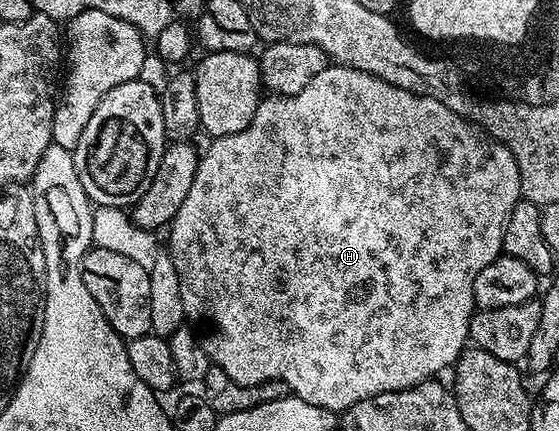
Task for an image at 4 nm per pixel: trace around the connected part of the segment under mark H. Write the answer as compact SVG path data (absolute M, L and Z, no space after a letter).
M334 64L320 70L320 74L316 74L316 78L312 78L312 82L308 82L308 86L304 86L304 90L300 90L300 94L295 96L270 94L267 97L267 100L266 97L259 99L256 114L247 128L236 134L219 136L209 141L210 149L201 153L196 178L192 178L192 187L188 190L188 198L184 198L184 203L181 204L176 218L168 228L168 233L170 232L168 252L173 256L177 273L180 274L180 290L186 307L190 310L206 308L207 314L210 315L210 337L205 337L204 347L210 356L211 365L224 370L224 374L228 374L228 378L232 378L232 382L236 382L240 386L256 386L269 380L279 380L287 384L291 393L300 397L304 402L308 402L312 406L320 406L327 412L335 414L341 414L356 402L370 400L382 392L399 392L412 387L413 384L420 384L423 380L437 377L442 374L438 372L444 371L446 367L447 371L458 363L458 358L462 355L470 339L470 319L474 317L476 311L474 302L476 274L480 274L480 270L484 270L484 266L488 266L488 262L503 255L502 239L506 223L514 207L519 200L523 199L520 186L520 166L516 166L516 158L512 154L512 150L508 150L497 140L487 138L471 121L456 115L448 106L444 106L444 102L431 96L417 96L415 92L400 90L400 86L392 86L378 76L368 74L364 70L346 68L342 64Z

